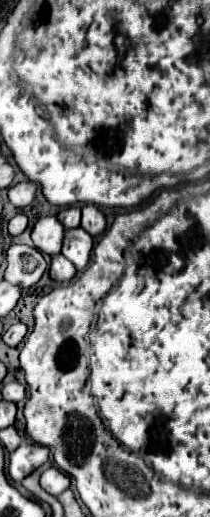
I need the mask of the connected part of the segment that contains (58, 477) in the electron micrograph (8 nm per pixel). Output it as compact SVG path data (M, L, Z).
M46 468L44 472L42 472L42 476L40 476L40 486L48 492L48 494L52 494L52 496L58 496L58 494L62 494L66 488L70 488L70 478L62 472L62 470L58 470L58 468Z

